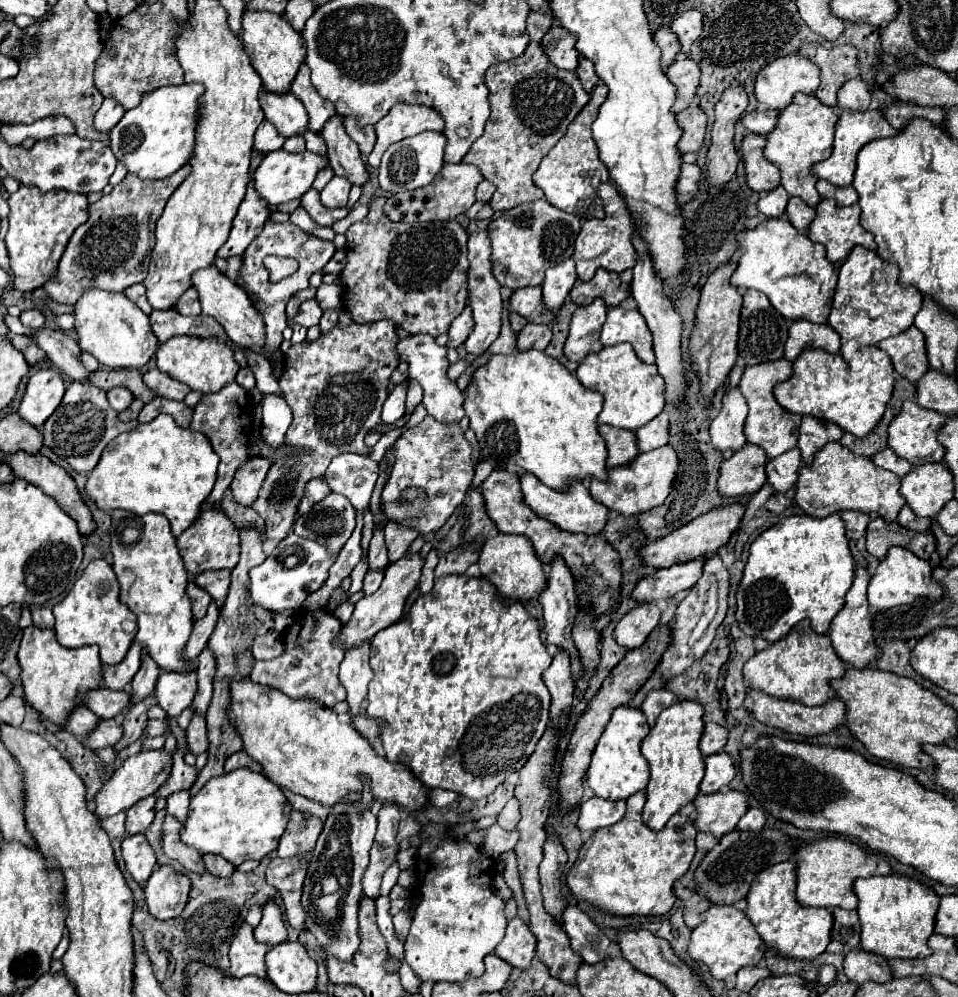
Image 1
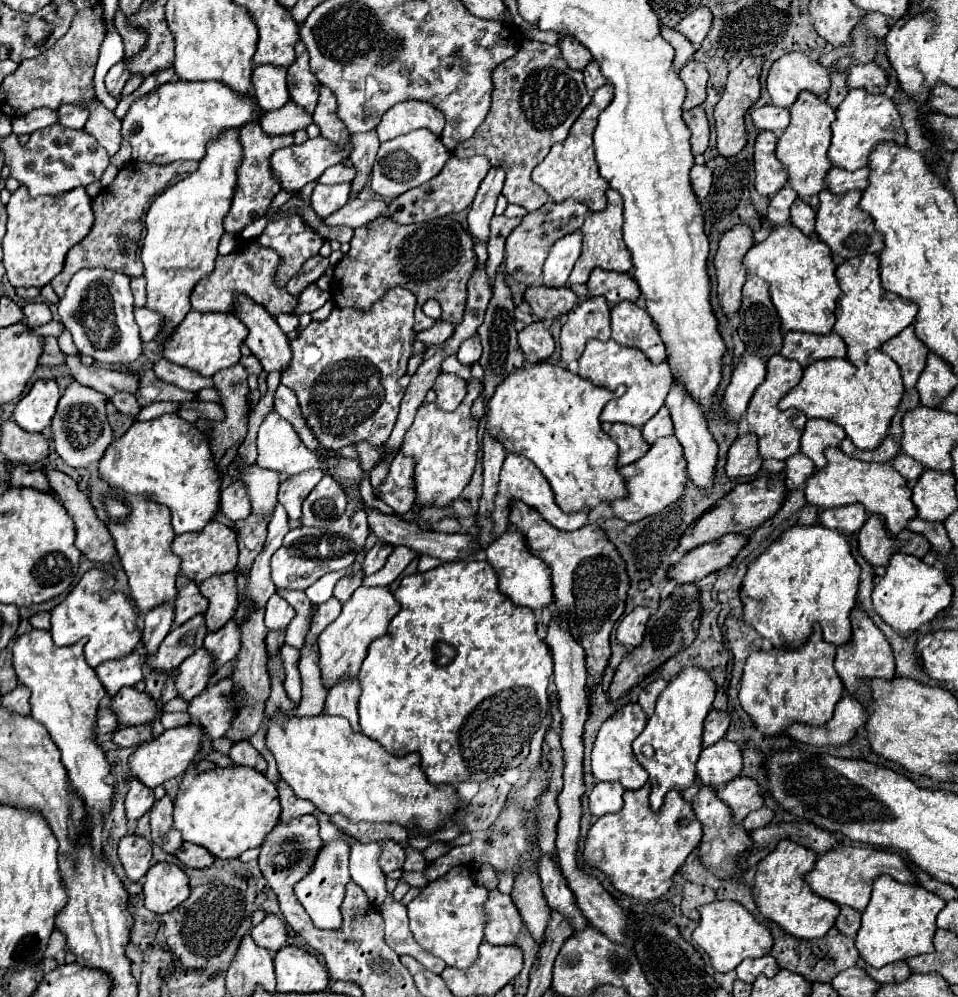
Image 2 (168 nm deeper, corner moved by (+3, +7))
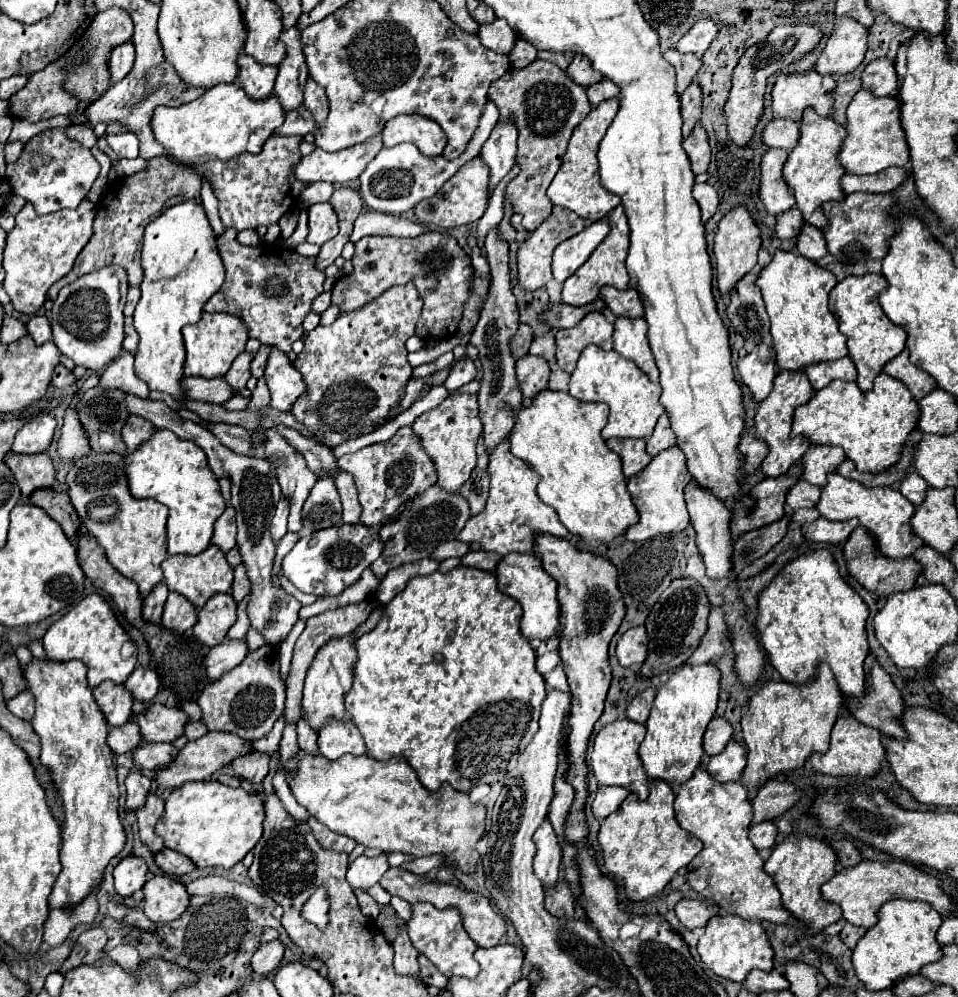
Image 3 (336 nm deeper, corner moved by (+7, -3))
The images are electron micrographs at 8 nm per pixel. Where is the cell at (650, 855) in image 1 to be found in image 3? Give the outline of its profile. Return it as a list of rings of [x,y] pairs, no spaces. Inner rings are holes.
[[[652,780],[650,796],[646,800],[640,802],[630,794],[600,826],[598,844],[602,846],[604,866],[608,874],[614,874],[624,882],[626,896],[634,902],[660,894],[672,876],[680,868],[688,866],[690,860],[702,850],[700,840],[680,828],[672,804],[672,788],[664,780]]]

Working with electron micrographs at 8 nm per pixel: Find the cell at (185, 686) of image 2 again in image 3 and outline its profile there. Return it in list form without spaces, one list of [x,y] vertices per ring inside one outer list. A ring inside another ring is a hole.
[[[224,640],[218,646],[210,648],[210,652],[204,656],[202,666],[206,668],[206,682],[214,682],[220,676],[224,676],[228,670],[238,666],[246,658],[246,642],[230,642]]]

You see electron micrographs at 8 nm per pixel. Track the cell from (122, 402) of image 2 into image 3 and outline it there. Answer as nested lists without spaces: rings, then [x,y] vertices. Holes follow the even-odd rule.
[[[128,416],[124,428],[122,428],[122,438],[128,446],[128,450],[138,448],[144,440],[148,440],[152,436],[156,428],[152,424],[148,424],[148,420],[140,418],[140,416]]]

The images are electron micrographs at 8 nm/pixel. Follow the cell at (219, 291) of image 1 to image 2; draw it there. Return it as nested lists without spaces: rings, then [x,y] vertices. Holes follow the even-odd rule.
[[[246,296],[236,298],[236,316],[246,324],[246,346],[260,358],[266,372],[284,372],[292,360],[290,340],[278,322],[256,302]]]

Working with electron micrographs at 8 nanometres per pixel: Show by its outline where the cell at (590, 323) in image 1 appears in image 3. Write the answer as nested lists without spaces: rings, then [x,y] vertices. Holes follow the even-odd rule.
[[[602,312],[586,314],[574,328],[556,332],[556,360],[564,372],[574,372],[582,348],[596,344],[602,350],[612,350],[614,326]]]

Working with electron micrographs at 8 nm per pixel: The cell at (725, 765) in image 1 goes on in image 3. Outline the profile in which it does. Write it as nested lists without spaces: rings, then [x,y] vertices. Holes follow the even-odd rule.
[[[730,740],[728,746],[720,754],[712,756],[706,764],[708,774],[716,782],[740,780],[744,768],[746,768],[746,750],[742,744],[738,744],[734,740]]]

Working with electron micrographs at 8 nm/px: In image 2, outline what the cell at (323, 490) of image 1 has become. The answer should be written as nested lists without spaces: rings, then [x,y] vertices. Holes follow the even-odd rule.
[[[306,470],[306,472],[300,472],[300,474],[288,476],[280,484],[278,502],[286,508],[286,512],[292,520],[300,520],[302,502],[312,492],[312,488],[322,480],[322,476],[324,476],[324,470]]]

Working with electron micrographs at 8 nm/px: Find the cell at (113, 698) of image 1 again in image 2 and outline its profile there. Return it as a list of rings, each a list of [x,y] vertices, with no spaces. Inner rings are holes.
[[[122,688],[112,698],[112,710],[124,726],[152,724],[160,714],[158,702],[146,692],[138,692],[136,688]]]

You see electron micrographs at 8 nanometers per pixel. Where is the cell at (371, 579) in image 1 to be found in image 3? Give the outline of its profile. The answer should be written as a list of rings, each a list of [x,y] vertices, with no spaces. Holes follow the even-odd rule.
[[[430,486],[426,492],[416,496],[412,504],[408,504],[408,508],[400,514],[398,520],[388,522],[380,528],[378,536],[384,544],[384,550],[380,558],[370,564],[370,570],[378,580],[382,580],[386,572],[390,572],[392,568],[398,568],[406,562],[418,562],[430,556],[438,544],[454,540],[468,522],[468,518],[470,518],[470,508],[462,496],[448,496],[446,492],[440,492],[440,488]]]

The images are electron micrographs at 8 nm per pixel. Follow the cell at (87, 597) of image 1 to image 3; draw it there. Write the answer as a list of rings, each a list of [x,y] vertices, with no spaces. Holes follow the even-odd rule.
[[[88,594],[84,600],[80,600],[68,614],[56,620],[42,638],[46,656],[50,660],[82,660],[88,668],[88,684],[92,688],[104,680],[114,680],[116,684],[122,684],[130,676],[130,672],[137,666],[137,647],[135,645],[130,658],[122,658],[120,652],[122,644],[129,640],[131,638],[128,632],[120,626],[110,604],[100,594]]]

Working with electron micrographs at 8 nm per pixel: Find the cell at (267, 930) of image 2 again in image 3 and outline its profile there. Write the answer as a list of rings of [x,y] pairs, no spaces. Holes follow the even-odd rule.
[[[280,940],[260,944],[260,948],[252,956],[252,970],[256,974],[266,976],[266,974],[270,974],[278,968],[282,956],[284,956],[284,946],[282,946]]]

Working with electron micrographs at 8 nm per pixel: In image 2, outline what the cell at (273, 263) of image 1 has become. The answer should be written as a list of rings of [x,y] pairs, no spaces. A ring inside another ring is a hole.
[[[246,242],[242,248],[234,250],[232,254],[218,256],[214,272],[206,276],[204,280],[200,280],[198,286],[194,288],[192,298],[190,298],[192,308],[198,312],[208,312],[208,310],[234,312],[236,308],[234,298],[238,294],[244,294],[256,304],[264,306],[270,312],[270,316],[290,314],[298,306],[298,296],[293,296],[285,287],[280,288],[274,283],[278,262],[280,262],[280,256],[276,254],[276,250],[260,246],[258,242]]]

